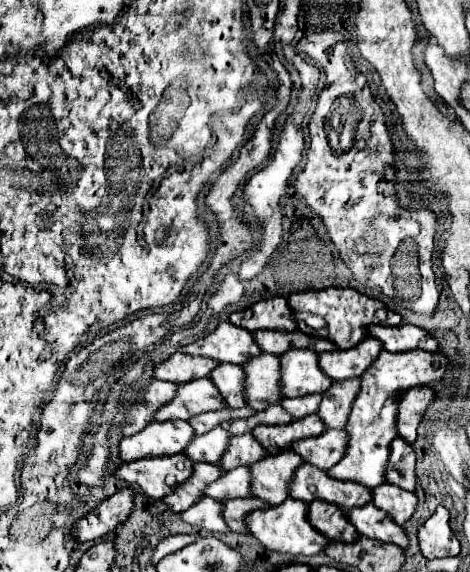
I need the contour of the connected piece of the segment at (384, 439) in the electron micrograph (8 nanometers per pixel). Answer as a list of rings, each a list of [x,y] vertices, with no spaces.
[[[422,349],[406,353],[382,351],[374,365],[362,375],[362,389],[354,401],[346,433],[348,433],[348,453],[334,465],[328,473],[342,481],[362,483],[374,489],[386,481],[386,465],[390,459],[390,443],[398,437],[396,419],[400,405],[400,391],[408,391],[418,385],[428,385],[440,381],[448,369],[448,359],[442,353],[422,353]]]

